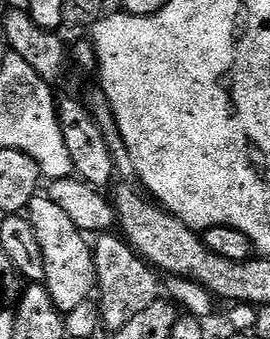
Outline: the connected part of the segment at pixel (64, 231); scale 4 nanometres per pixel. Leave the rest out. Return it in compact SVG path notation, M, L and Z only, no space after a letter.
M39 193L34 195L24 214L30 220L32 229L36 233L36 241L40 241L40 253L44 253L45 284L48 293L52 293L52 301L58 306L58 310L63 313L76 309L76 305L87 302L96 291L94 253L87 236L78 228L76 221L72 221L72 217L68 217L68 213L64 213L64 209L60 209L60 205L56 205L56 201L50 199L49 194Z

